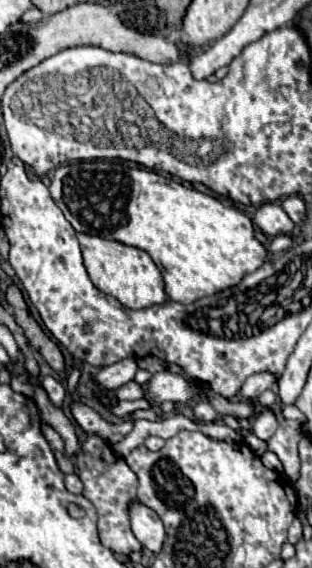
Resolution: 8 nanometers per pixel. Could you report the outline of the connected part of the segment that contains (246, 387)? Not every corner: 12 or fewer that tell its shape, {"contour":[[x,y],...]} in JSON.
{"contour":[[269,373],[245,379],[239,399],[255,401],[271,385]]}

